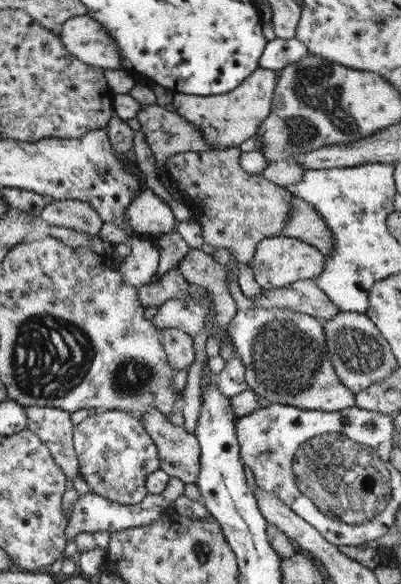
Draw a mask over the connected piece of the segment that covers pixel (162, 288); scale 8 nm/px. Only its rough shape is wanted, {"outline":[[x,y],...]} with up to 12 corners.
{"outline":[[176,266],[140,286],[141,306],[159,307],[187,298],[191,285]]}

